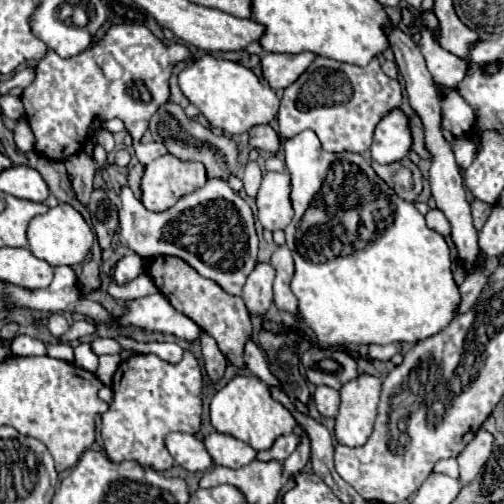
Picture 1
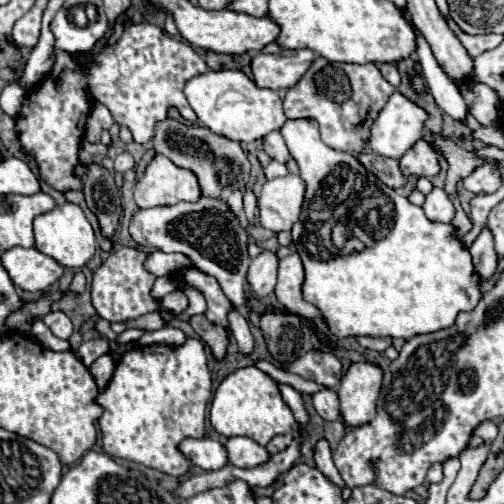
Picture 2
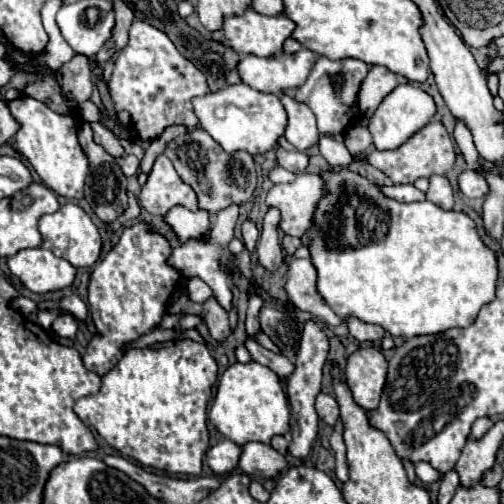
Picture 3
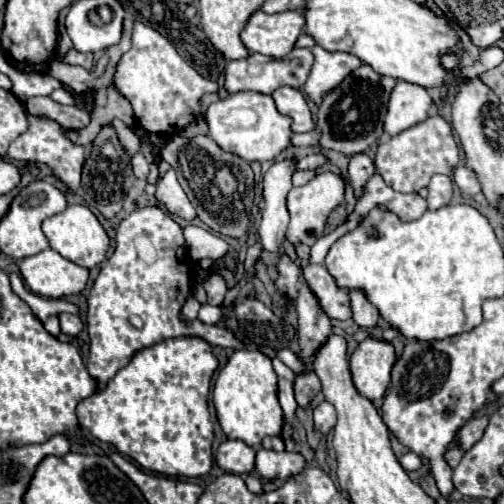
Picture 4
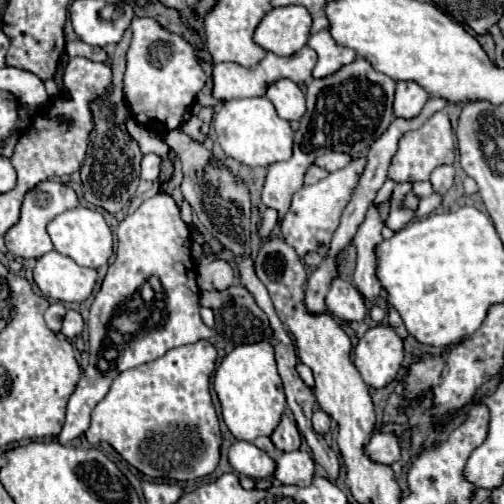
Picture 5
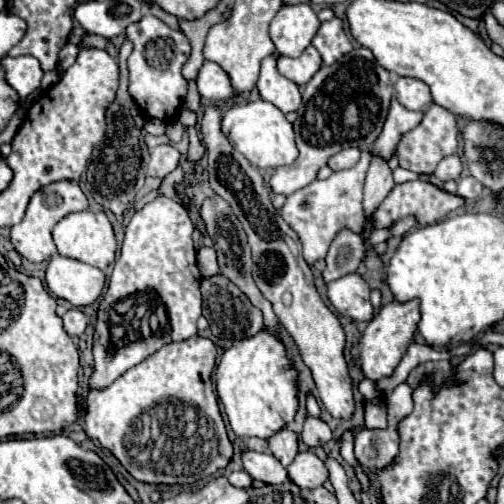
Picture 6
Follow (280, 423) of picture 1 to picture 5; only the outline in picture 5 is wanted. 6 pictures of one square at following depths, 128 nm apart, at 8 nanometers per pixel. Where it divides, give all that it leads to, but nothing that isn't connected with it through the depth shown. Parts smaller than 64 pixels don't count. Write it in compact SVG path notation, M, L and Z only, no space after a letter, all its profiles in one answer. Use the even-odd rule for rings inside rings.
M270 342L242 344L226 354L214 374L214 390L222 404L222 418L236 440L252 442L258 436L270 436L286 412L286 396Z

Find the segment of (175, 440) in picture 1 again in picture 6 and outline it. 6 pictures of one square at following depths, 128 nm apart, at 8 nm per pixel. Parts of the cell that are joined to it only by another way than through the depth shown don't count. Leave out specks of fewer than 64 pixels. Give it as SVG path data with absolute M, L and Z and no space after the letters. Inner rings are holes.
M244 452L242 454L244 470L254 478L264 484L284 484L288 482L288 472L286 468L272 456L264 452Z

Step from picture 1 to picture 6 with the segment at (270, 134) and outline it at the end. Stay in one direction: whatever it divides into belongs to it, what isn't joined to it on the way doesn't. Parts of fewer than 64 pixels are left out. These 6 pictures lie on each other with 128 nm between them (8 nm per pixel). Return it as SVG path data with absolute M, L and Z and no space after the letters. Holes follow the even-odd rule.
M344 148L338 154L334 154L328 160L328 166L332 170L344 170L344 168L352 168L356 164L356 160L360 158L360 150L358 148Z

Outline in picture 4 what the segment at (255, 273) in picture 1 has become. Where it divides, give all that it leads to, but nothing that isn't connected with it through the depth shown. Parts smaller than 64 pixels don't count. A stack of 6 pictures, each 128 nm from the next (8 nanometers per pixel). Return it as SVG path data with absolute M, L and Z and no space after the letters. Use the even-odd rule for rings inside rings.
M284 158L274 162L264 174L262 186L262 222L260 222L260 242L266 250L278 252L284 242L284 232L288 226L286 196L292 190L292 174L296 158Z

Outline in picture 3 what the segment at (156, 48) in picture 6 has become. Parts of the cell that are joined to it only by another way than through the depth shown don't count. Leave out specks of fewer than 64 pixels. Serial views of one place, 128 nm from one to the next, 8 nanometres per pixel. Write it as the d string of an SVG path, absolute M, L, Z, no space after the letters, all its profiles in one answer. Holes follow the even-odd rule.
M136 17L130 28L130 40L114 62L114 74L108 88L116 110L130 112L142 140L154 140L174 124L184 124L192 130L198 124L192 98L208 92L204 74L176 50L172 40L158 28Z

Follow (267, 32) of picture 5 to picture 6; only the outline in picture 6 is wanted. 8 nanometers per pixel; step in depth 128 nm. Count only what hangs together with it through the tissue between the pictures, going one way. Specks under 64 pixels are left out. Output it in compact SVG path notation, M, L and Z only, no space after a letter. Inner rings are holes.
M286 4L270 24L270 38L282 56L296 58L312 42L320 20L310 4Z

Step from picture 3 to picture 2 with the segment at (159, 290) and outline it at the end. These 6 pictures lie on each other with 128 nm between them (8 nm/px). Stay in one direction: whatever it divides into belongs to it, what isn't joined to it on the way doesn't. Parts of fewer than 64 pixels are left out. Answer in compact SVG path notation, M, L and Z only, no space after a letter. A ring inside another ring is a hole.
M124 246L122 250L112 252L100 264L100 268L94 272L92 278L92 306L96 308L96 314L100 318L108 322L128 322L156 310L158 300L152 296L156 276L144 268L146 258L148 252ZM102 354L100 358L96 358L96 360L88 366L88 370L92 372L98 388L104 388L104 386L108 384L108 380L112 378L114 368L116 368L116 360L112 358L112 354Z

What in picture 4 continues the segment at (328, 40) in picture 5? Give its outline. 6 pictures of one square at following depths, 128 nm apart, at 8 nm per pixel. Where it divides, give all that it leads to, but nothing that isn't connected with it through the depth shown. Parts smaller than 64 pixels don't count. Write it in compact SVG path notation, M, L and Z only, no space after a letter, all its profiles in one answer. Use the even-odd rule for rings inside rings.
M322 46L312 48L314 66L304 84L304 92L318 104L326 92L336 88L352 70L356 70L362 62L346 52L328 52Z

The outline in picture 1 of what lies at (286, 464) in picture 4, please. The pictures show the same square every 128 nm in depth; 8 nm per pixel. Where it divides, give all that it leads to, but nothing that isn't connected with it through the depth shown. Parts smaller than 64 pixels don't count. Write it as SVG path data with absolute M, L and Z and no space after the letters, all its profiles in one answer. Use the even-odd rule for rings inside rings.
M214 432L204 440L206 450L214 458L216 464L228 466L228 468L240 468L256 460L256 450L250 444L244 444L242 440L236 440L234 436Z

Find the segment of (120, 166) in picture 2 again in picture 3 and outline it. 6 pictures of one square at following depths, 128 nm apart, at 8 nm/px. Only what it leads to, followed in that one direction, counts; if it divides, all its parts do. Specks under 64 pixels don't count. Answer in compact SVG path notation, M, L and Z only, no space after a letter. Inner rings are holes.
M134 154L124 156L122 170L124 170L124 174L126 174L126 176L136 176L136 174L138 174L138 170L140 170L140 160L138 160Z

